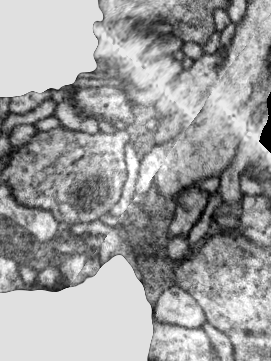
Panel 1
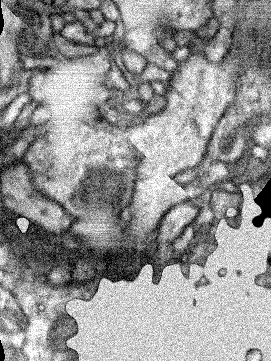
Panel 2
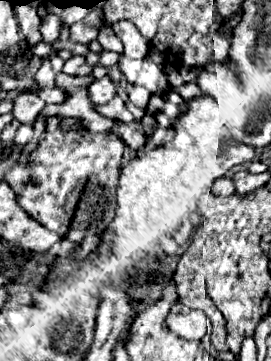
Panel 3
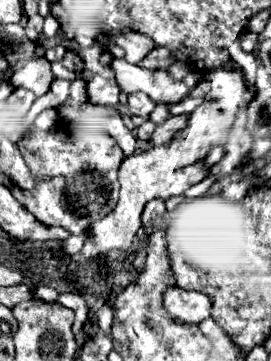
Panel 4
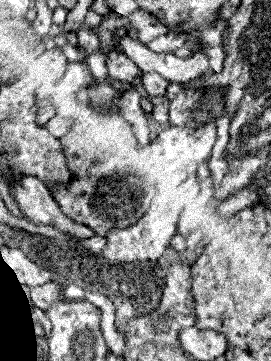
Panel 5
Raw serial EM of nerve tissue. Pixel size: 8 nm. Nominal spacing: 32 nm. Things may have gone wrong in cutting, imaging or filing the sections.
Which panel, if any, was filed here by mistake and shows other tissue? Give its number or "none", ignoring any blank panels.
none

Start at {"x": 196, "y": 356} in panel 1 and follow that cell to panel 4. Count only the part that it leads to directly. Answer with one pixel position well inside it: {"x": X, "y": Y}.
{"x": 153, "y": 344}

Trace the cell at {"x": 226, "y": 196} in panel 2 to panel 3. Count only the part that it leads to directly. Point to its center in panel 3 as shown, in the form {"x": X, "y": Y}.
{"x": 247, "y": 182}

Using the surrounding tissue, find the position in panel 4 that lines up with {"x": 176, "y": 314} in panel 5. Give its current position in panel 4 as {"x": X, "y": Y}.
{"x": 161, "y": 275}

